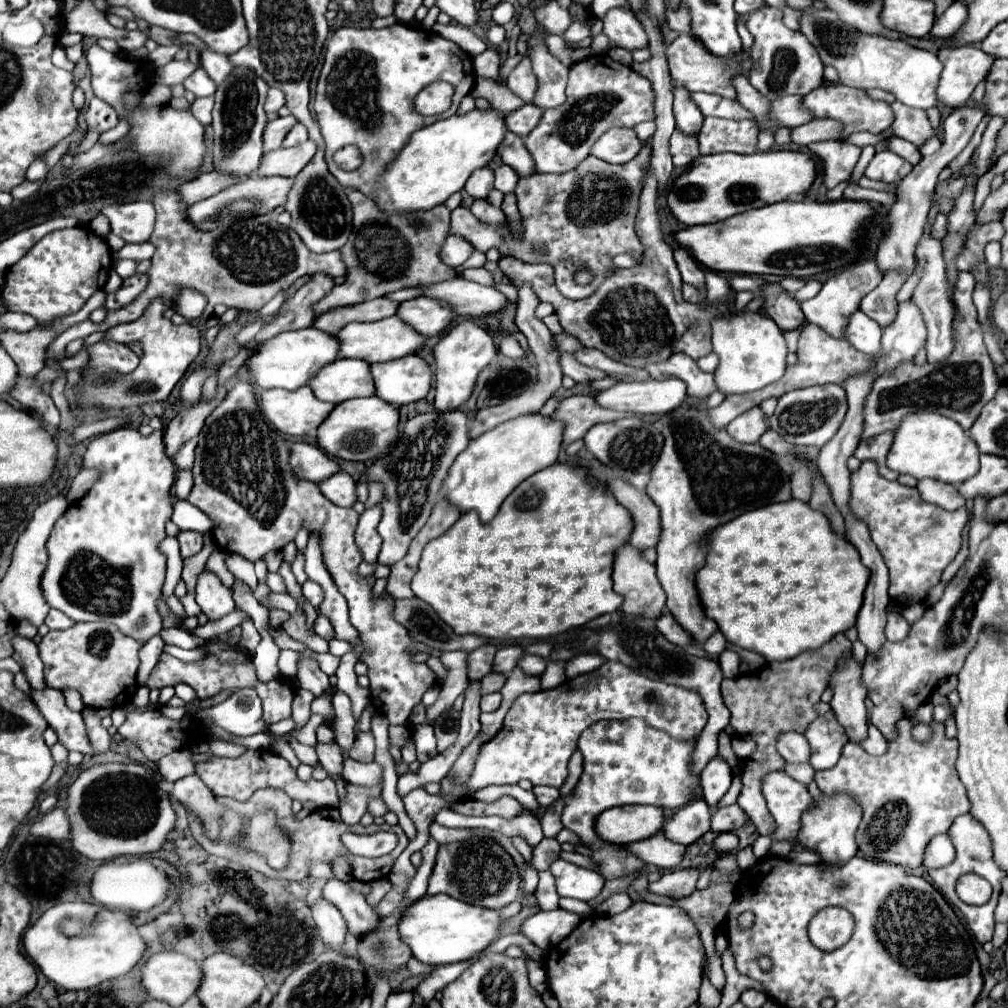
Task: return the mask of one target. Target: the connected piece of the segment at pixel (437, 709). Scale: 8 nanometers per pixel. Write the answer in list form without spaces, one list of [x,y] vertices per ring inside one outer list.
[[[443,651],[439,655],[443,667],[447,669],[447,675],[441,683],[441,693],[439,699],[435,701],[433,707],[427,709],[427,717],[435,719],[439,717],[447,707],[455,703],[455,699],[467,689],[469,677],[467,677],[467,653],[463,651]]]

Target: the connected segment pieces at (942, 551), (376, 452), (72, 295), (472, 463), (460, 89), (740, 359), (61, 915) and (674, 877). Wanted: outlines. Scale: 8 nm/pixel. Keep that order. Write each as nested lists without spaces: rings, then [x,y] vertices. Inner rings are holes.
[[[873,459],[863,461],[859,471],[851,473],[851,511],[869,527],[871,539],[889,567],[889,597],[897,605],[911,605],[915,599],[927,597],[927,591],[939,583],[943,569],[959,553],[961,533],[969,521],[967,507],[947,511],[925,503],[915,487],[881,477]]]
[[[367,397],[367,399],[349,399],[343,403],[337,403],[335,409],[327,415],[327,419],[317,429],[317,443],[319,447],[337,459],[347,461],[371,461],[387,451],[387,447],[397,437],[397,423],[399,423],[399,411],[385,403],[379,397]]]
[[[59,229],[35,243],[19,263],[9,267],[1,295],[11,311],[29,313],[37,323],[51,323],[55,317],[79,311],[99,291],[111,269],[111,249],[91,229]]]
[[[541,413],[519,415],[497,425],[495,429],[483,433],[479,439],[469,441],[467,451],[463,451],[459,459],[455,459],[447,483],[443,485],[443,495],[461,511],[477,511],[483,523],[491,521],[493,515],[499,511],[503,499],[521,481],[557,461],[563,445],[563,431],[565,425],[561,421],[545,417]]]
[[[397,23],[387,29],[341,27],[335,31],[327,45],[313,109],[325,139],[325,161],[341,187],[357,189],[369,199],[375,199],[375,185],[385,173],[387,163],[401,153],[415,131],[441,119],[419,115],[413,105],[415,95],[429,83],[447,81],[455,87],[457,95],[445,115],[455,115],[461,99],[475,85],[475,73],[469,65],[473,65],[471,55],[429,29]],[[343,145],[355,145],[363,153],[359,169],[341,171],[333,163],[333,153]]]
[[[733,313],[723,319],[715,319],[713,351],[719,357],[715,385],[723,395],[741,395],[763,389],[779,381],[787,369],[787,343],[783,331],[773,319],[759,313]]]
[[[71,901],[71,903],[57,903],[51,909],[47,909],[43,913],[43,917],[39,917],[23,935],[23,949],[25,953],[31,957],[31,961],[43,971],[43,975],[53,981],[55,985],[63,987],[63,989],[91,989],[107,979],[115,979],[125,975],[127,971],[131,971],[137,961],[141,959],[143,951],[145,951],[145,941],[137,935],[135,925],[131,923],[131,917],[123,911],[109,911],[101,907],[99,913],[99,905],[87,903],[87,901]],[[65,919],[79,919],[85,923],[85,933],[83,935],[75,935],[75,937],[67,937],[61,931],[61,923]]]
[[[681,869],[681,871],[675,871],[675,873],[663,875],[655,883],[649,883],[649,891],[659,893],[659,895],[683,897],[683,895],[693,893],[697,879],[699,879],[699,871],[695,871],[695,869]]]

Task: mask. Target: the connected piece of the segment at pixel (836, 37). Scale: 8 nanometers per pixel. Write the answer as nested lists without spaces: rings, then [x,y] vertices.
[[[807,7],[801,11],[799,31],[815,45],[823,65],[831,65],[839,73],[839,81],[847,87],[857,89],[885,89],[891,91],[901,103],[917,107],[917,109],[931,109],[937,107],[937,83],[943,69],[937,53],[925,51],[919,47],[909,45],[903,39],[889,39],[883,35],[867,35],[851,25],[843,23],[835,11],[831,9],[815,9]]]

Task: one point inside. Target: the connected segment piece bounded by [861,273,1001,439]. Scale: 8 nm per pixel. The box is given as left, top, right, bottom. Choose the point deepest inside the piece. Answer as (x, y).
(965, 381)

